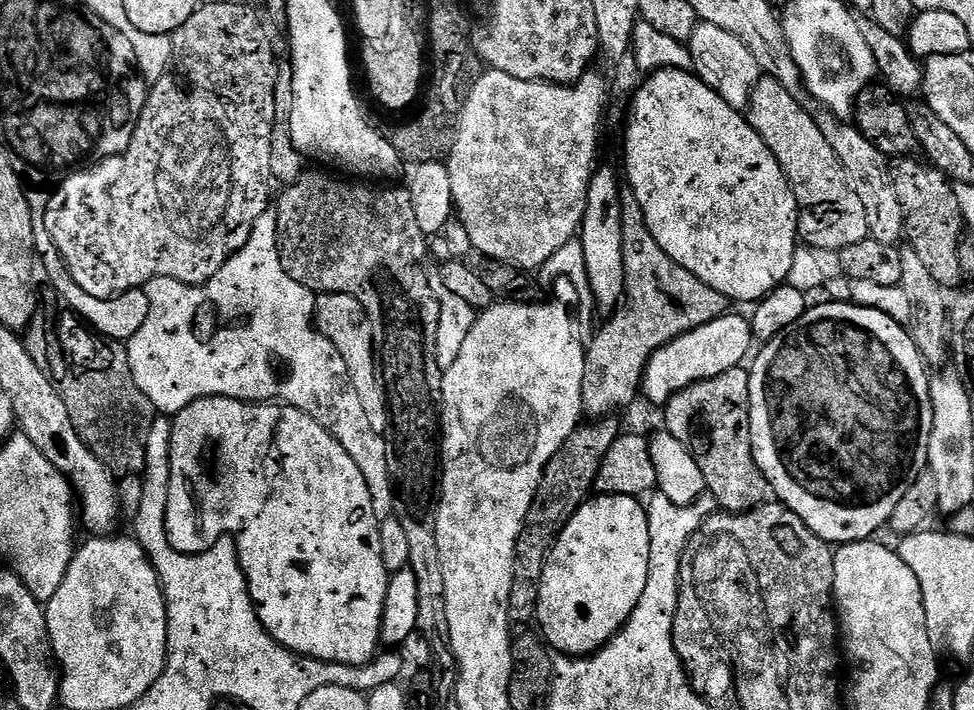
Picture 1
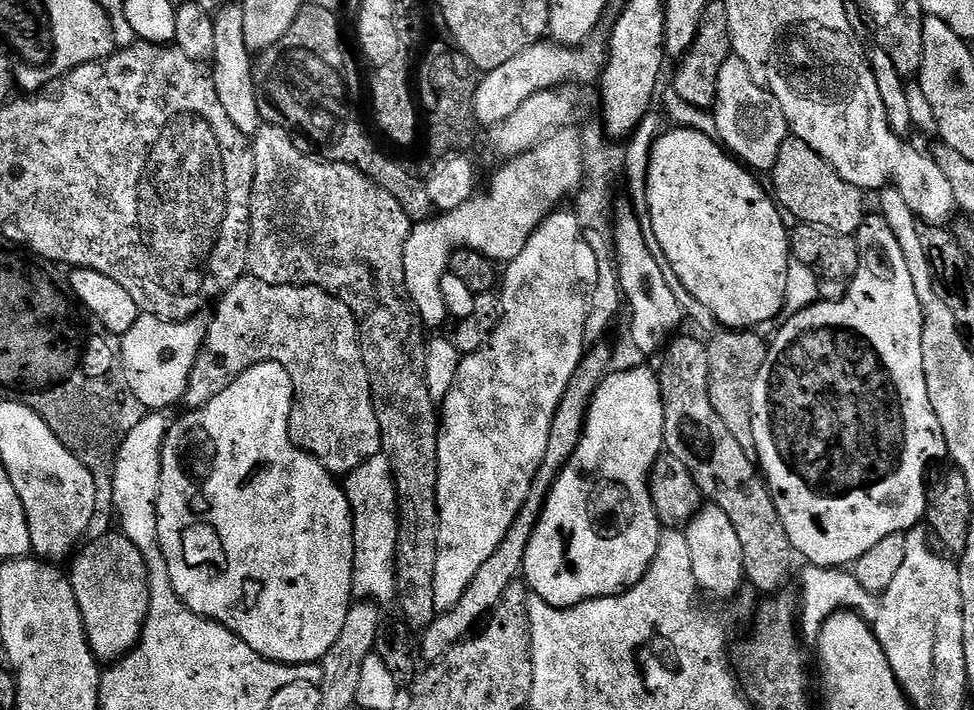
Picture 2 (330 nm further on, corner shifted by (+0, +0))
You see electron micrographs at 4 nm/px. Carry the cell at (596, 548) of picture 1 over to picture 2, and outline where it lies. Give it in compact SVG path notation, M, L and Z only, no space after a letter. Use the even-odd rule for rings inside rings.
M639 366L627 370L616 370L605 376L592 396L580 442L572 442L572 444L562 442L560 444L560 466L557 478L548 492L548 497L544 502L544 509L540 511L540 521L536 523L536 528L532 531L532 537L527 550L524 551L522 561L522 576L530 589L531 595L535 599L543 600L545 604L549 604L552 608L573 608L587 600L597 600L603 596L618 596L621 592L638 583L648 565L653 563L655 556L652 555L656 552L657 525L651 519L649 519L650 521L643 520L636 513L635 506L628 504L636 496L635 490L632 489L632 480L628 476L640 476L643 472L645 475L652 465L657 463L658 456L656 456L656 448L652 445L652 440L660 442L663 438L663 398L660 395L660 382L653 373L651 376L645 368Z

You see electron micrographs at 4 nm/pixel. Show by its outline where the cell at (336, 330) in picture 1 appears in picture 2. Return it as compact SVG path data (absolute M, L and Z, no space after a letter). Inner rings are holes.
M253 278L237 281L215 305L212 325L189 375L183 403L188 403L195 410L206 408L243 372L267 360L278 362L292 376L295 403L292 405L292 415L288 417L288 435L297 448L304 449L333 474L351 474L367 460L381 455L378 418L372 405L371 386L360 351L356 317L336 296L320 288L267 285Z

